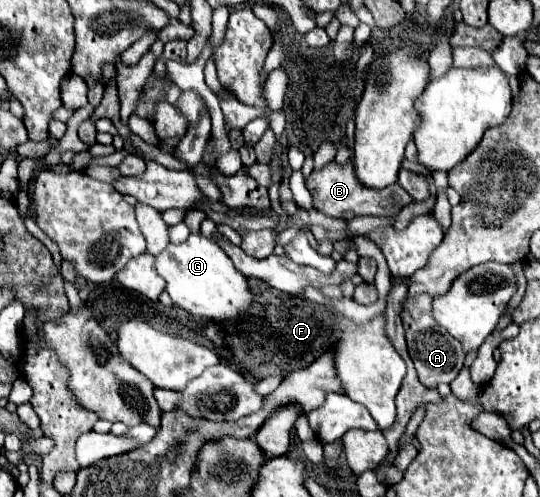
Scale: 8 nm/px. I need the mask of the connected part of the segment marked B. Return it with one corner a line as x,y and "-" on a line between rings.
353,153
350,161
346,165
338,165
336,161
328,163
320,171
312,171
312,175
306,181
312,197
314,197
314,207
330,217
340,217
340,219
352,219
356,215
380,215
380,217
394,217
402,207
412,203
414,199
398,185
388,185
386,189
372,189
360,183
354,171

